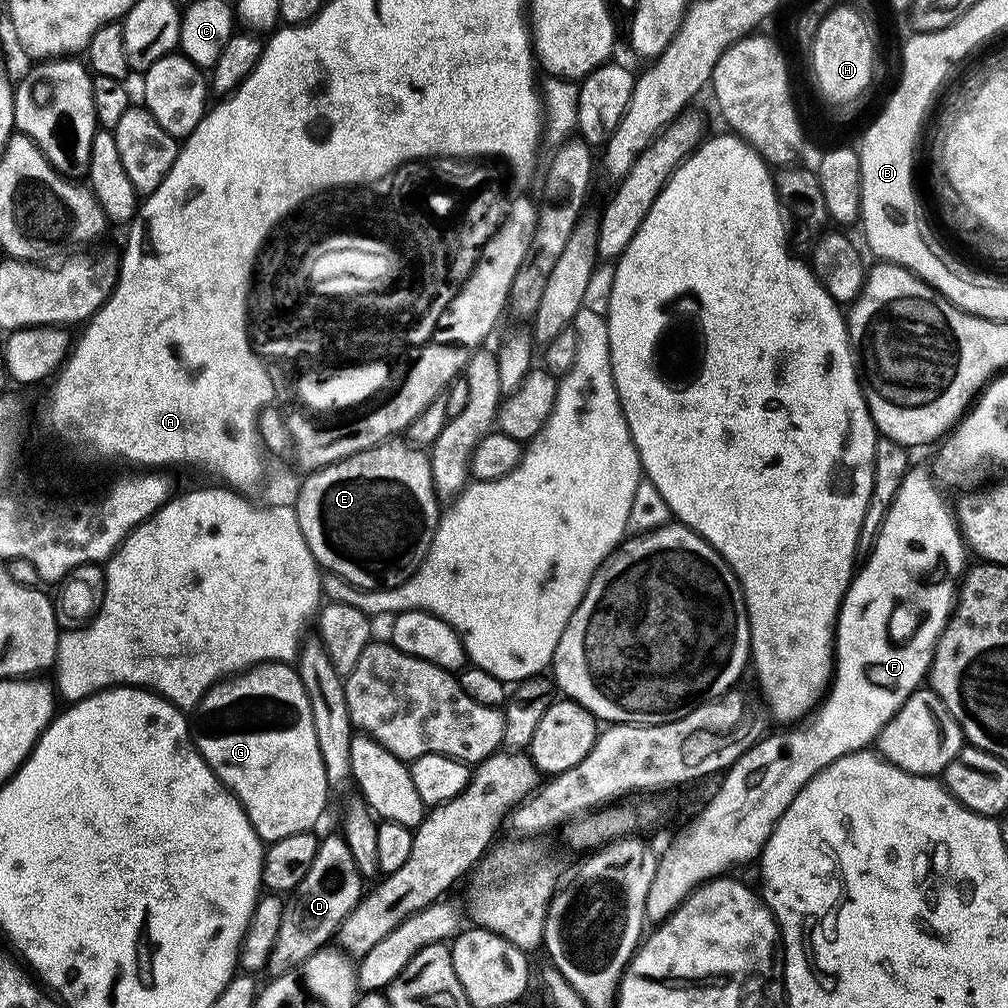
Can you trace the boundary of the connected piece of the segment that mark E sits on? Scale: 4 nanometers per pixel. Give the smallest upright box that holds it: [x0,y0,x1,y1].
[295,438,442,592]

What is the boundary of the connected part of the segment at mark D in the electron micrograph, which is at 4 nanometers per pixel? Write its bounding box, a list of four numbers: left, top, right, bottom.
[267,834,366,979]

